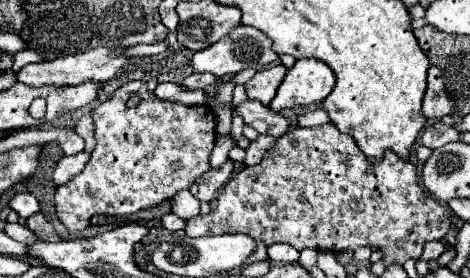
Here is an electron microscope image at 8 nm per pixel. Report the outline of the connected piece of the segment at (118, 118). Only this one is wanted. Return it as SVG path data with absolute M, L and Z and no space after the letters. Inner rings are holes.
M128 82L118 88L110 100L92 110L92 118L96 126L96 148L92 152L92 158L80 174L76 174L64 186L58 186L54 196L56 216L68 232L78 232L90 226L90 218L94 214L132 214L144 208L158 206L164 200L172 200L180 190L188 190L202 172L210 170L208 156L216 142L216 118L212 110L204 104L186 106L180 102L158 100L148 94L146 82ZM130 96L138 96L140 104L134 108L126 108Z

